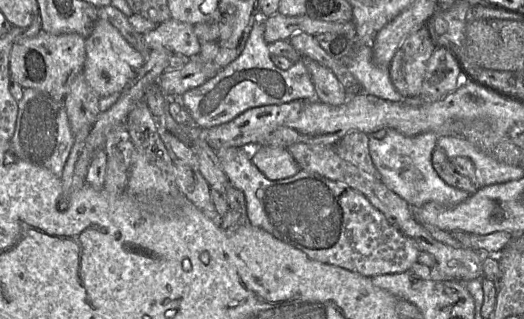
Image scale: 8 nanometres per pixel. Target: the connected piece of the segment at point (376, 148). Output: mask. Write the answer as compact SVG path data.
M393 128L386 129L385 137L380 140L376 139L373 133L369 134L369 153L379 173L380 180L388 189L405 200L410 207L419 207L428 202L436 202L450 207L462 203L470 196L467 192L445 183L433 168L432 153L437 146L438 134L435 131L428 131L413 137L407 137Z

